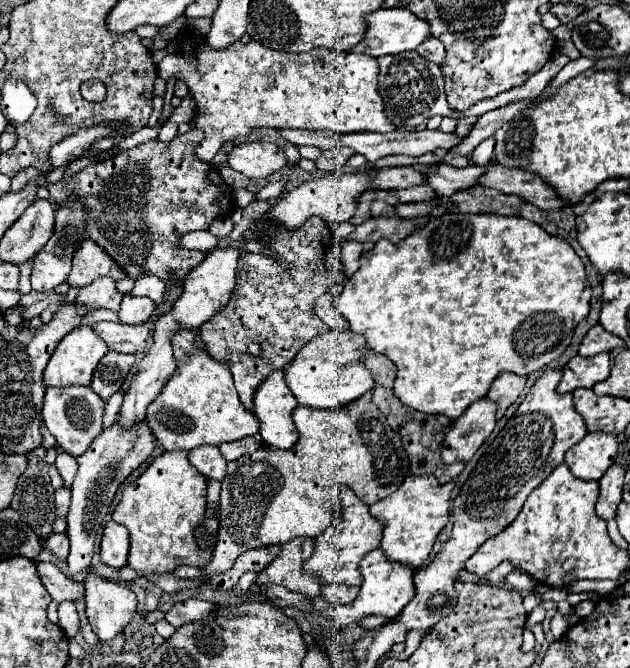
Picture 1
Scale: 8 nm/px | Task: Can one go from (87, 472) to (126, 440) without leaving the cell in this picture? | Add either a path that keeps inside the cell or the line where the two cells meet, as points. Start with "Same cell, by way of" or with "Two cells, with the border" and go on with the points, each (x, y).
Same cell, by way of (110, 458)

